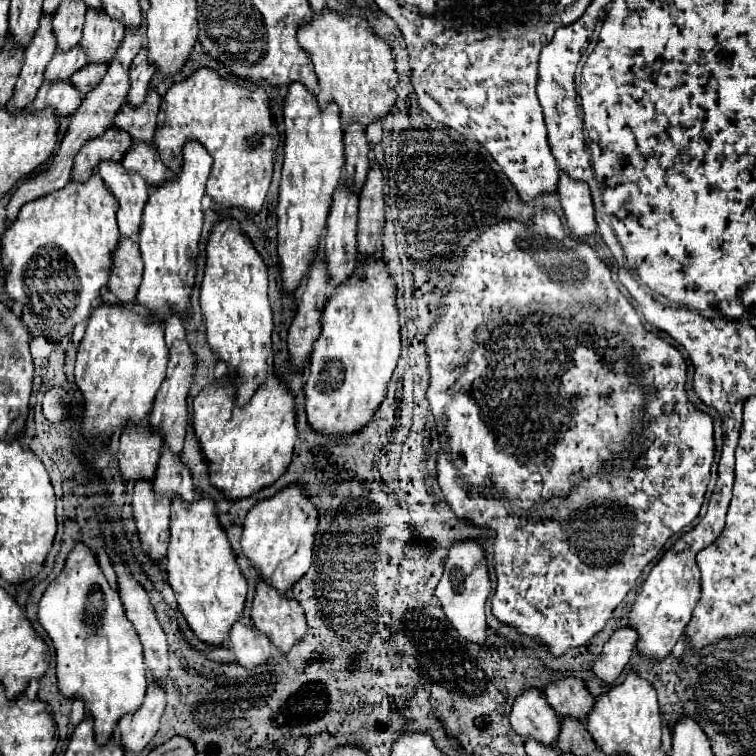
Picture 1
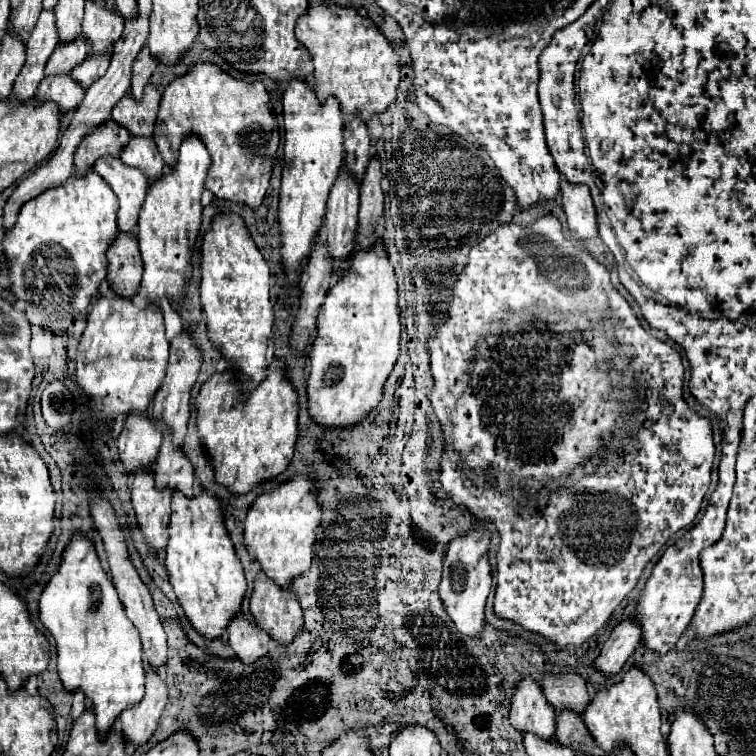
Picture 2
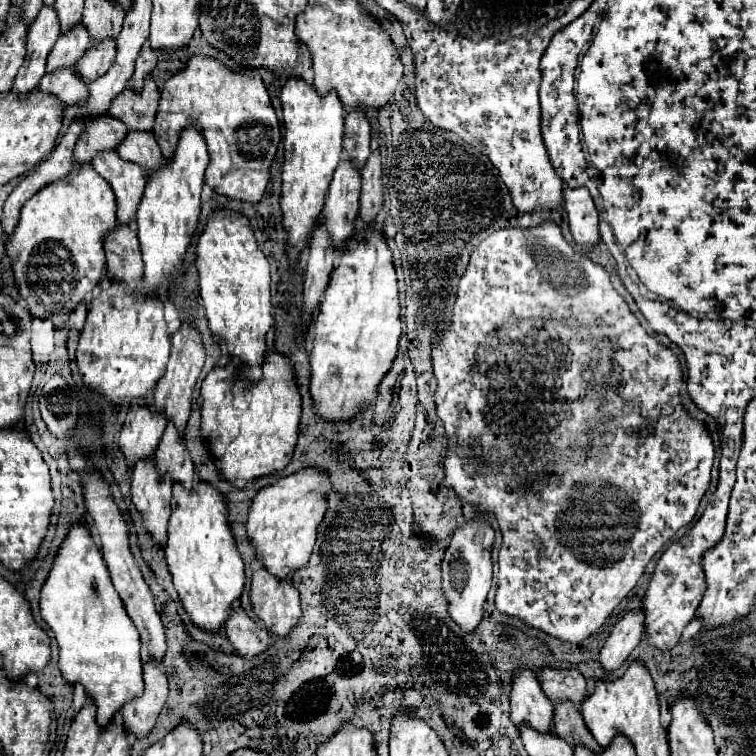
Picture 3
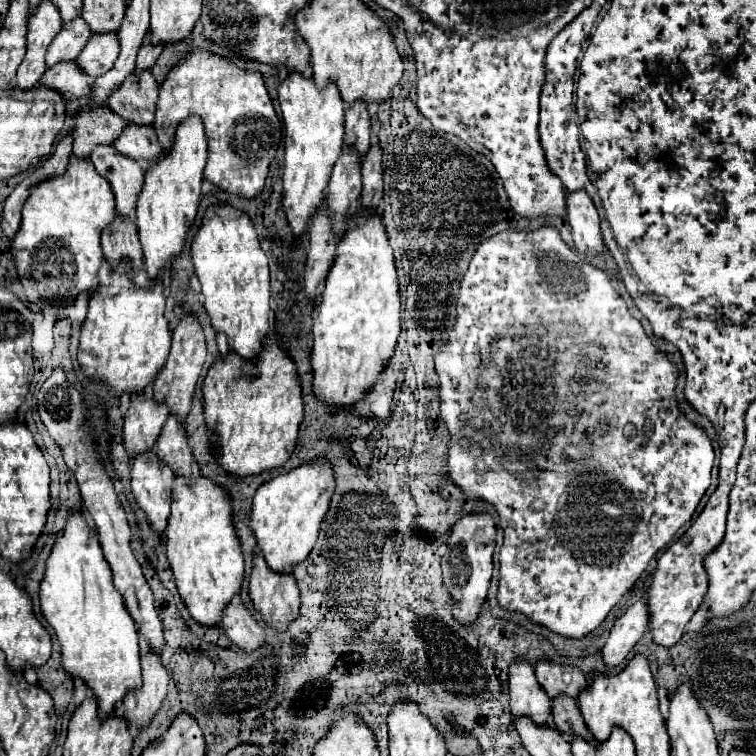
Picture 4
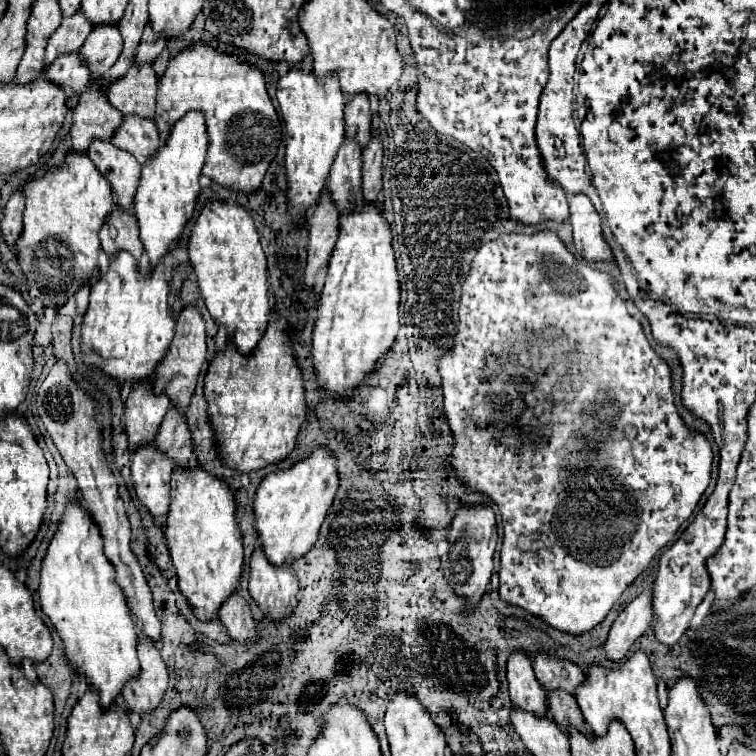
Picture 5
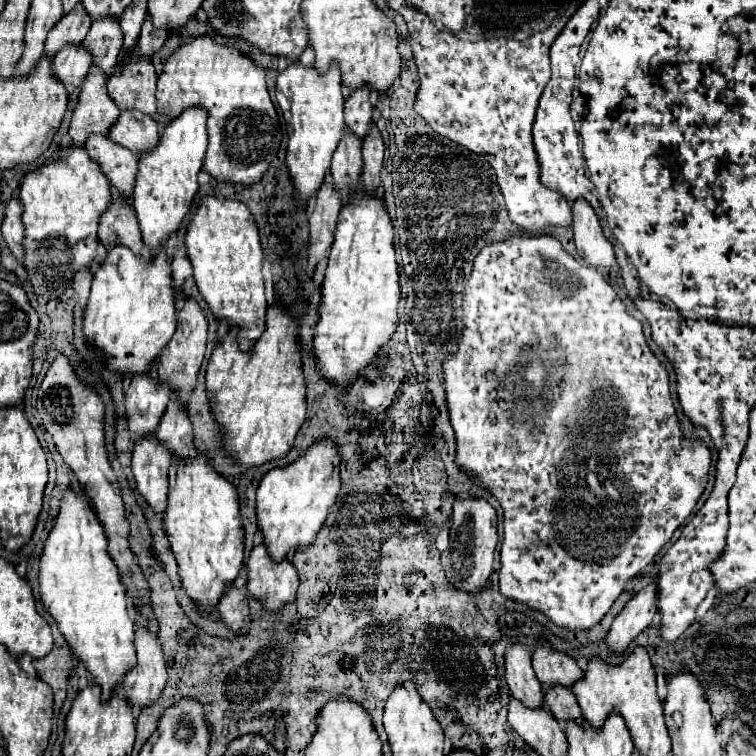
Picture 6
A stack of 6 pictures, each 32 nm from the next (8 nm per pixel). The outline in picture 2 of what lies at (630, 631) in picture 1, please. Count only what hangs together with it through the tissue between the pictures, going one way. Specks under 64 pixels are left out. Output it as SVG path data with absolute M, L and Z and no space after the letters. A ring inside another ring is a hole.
M634 616L622 620L618 626L614 626L594 666L602 670L606 676L620 672L620 668L626 664L626 660L630 658L634 648L640 644L640 640L642 640L642 632L640 632L638 620Z

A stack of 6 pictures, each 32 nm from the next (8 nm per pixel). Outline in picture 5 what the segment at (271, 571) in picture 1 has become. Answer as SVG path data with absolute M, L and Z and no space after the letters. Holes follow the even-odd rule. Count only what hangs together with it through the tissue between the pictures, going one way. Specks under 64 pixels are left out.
M326 446L312 450L312 454L288 470L276 470L262 480L254 500L254 524L262 540L262 548L272 564L290 564L294 558L306 554L310 546L314 546L336 492L338 462L334 452Z

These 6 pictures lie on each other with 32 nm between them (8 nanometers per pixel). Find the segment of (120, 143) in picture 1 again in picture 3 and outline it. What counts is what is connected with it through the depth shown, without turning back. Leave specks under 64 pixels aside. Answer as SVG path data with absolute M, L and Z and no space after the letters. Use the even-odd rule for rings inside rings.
M112 114L98 118L98 122L82 122L82 138L74 146L74 160L80 164L90 162L98 150L114 150L124 136L126 124Z

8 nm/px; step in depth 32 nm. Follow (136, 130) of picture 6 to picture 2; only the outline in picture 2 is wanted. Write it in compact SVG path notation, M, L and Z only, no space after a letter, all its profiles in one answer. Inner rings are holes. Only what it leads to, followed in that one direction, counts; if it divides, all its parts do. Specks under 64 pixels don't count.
M134 138L120 150L120 160L128 166L140 168L148 180L154 180L164 170L164 160L158 154L158 146L152 138Z

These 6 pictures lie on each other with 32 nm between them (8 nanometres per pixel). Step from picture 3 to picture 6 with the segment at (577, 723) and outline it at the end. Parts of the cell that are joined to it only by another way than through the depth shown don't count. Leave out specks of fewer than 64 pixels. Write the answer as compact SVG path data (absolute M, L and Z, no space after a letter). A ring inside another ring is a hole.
M554 684L554 686L546 688L544 704L550 708L554 718L558 718L558 720L576 720L576 722L584 720L572 690L562 684Z

